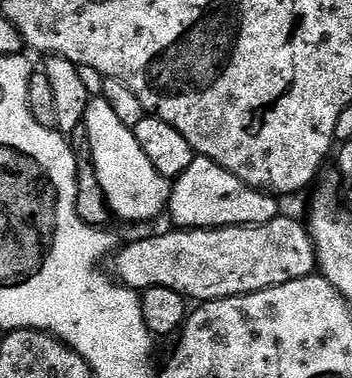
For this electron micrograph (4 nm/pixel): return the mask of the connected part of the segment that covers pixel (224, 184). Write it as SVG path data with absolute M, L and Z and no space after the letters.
M195 156L192 167L173 182L168 202L168 217L180 229L223 229L229 225L263 225L279 216L279 198L253 189L236 175L224 171L212 159Z

